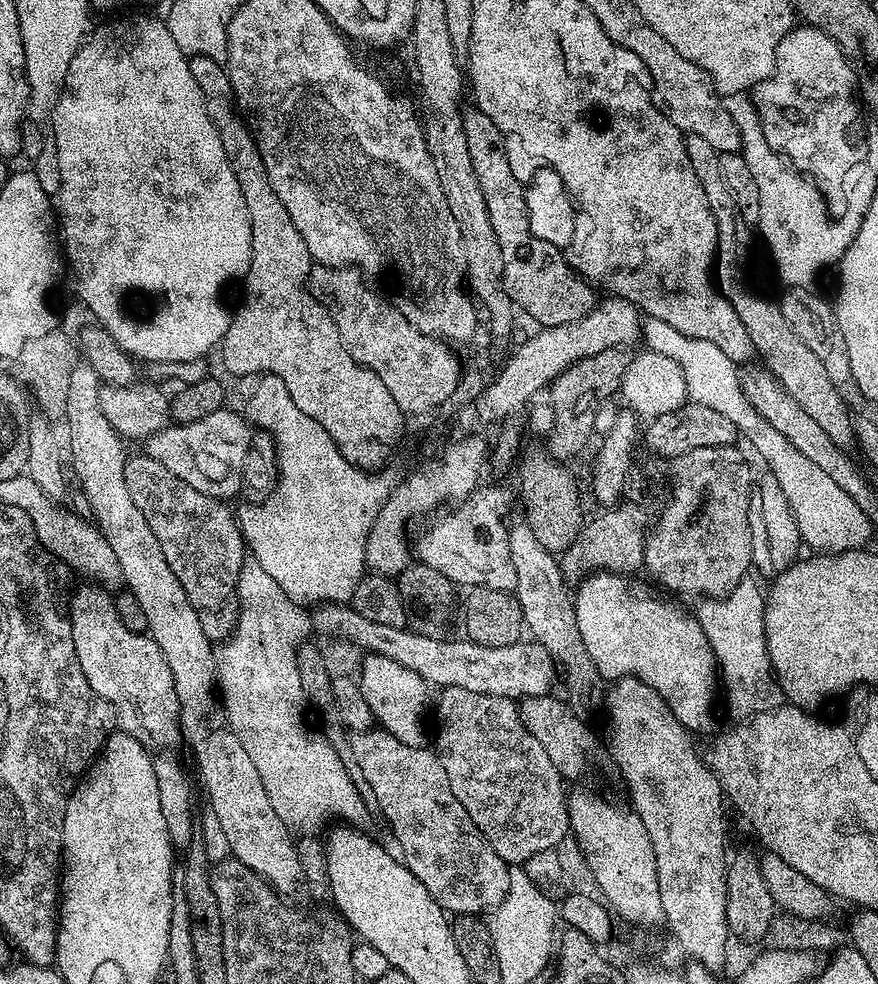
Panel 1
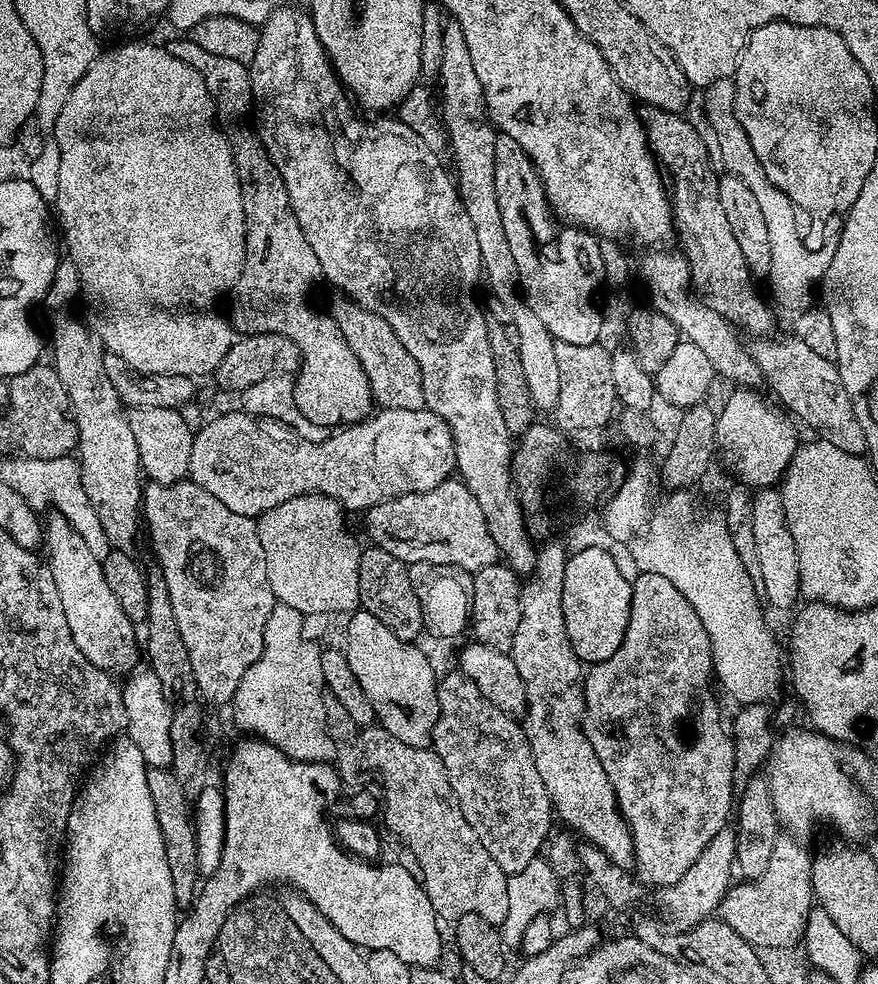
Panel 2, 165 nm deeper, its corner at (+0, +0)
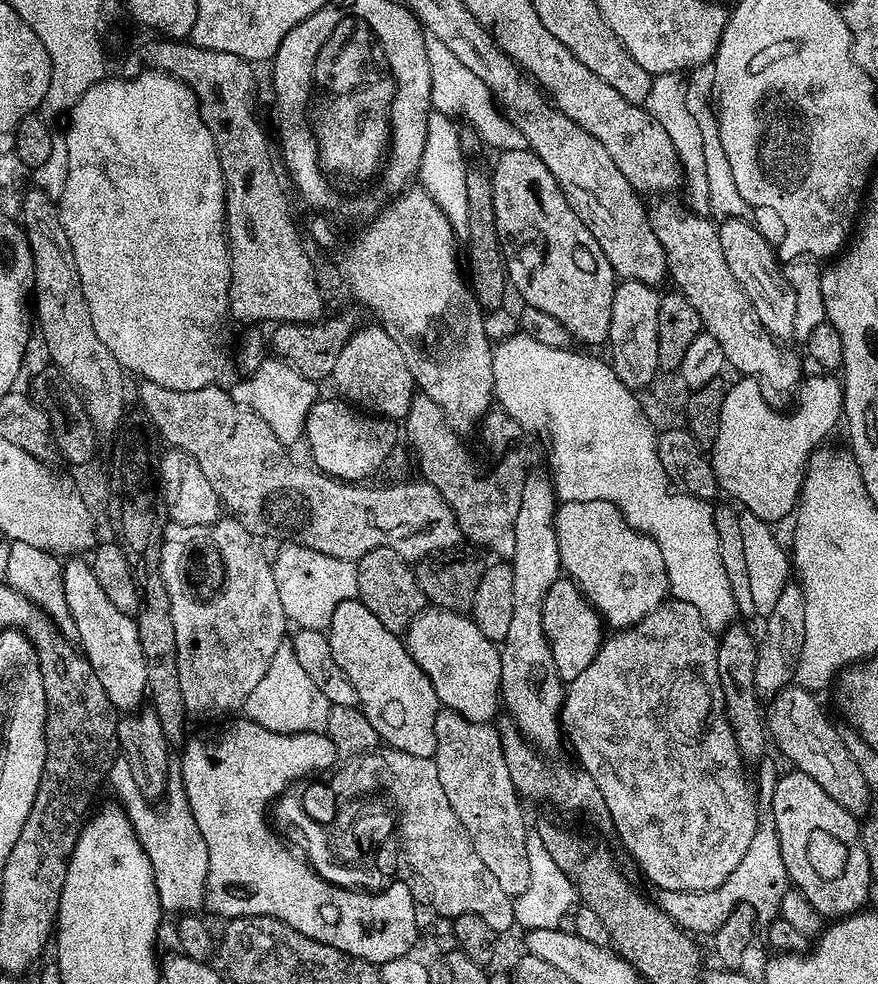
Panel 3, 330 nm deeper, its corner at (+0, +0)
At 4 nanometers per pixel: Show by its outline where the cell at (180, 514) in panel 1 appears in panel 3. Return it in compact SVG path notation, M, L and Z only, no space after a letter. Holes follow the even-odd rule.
M221 518L212 527L206 526L182 526L169 523L164 530L164 541L160 547L160 576L166 586L166 594L170 598L170 614L174 622L174 642L176 643L176 657L178 658L178 686L182 690L182 702L185 713L192 716L224 716L236 714L243 709L246 698L262 682L262 678L270 670L270 658L278 651L278 646L285 643L286 633L290 628L290 621L284 617L282 601L278 599L278 586L272 573L273 561L264 557L264 552L259 548L257 537L251 536L235 518Z

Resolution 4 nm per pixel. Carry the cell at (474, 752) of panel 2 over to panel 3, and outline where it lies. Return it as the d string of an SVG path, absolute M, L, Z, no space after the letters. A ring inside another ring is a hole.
M442 710L436 716L434 759L442 790L446 790L458 822L462 822L470 842L474 842L478 858L482 858L482 863L508 896L520 896L522 890L530 886L530 858L526 854L530 828L524 825L524 812L520 809L522 797L516 792L514 782L510 782L499 731L491 723L474 722L457 712Z

